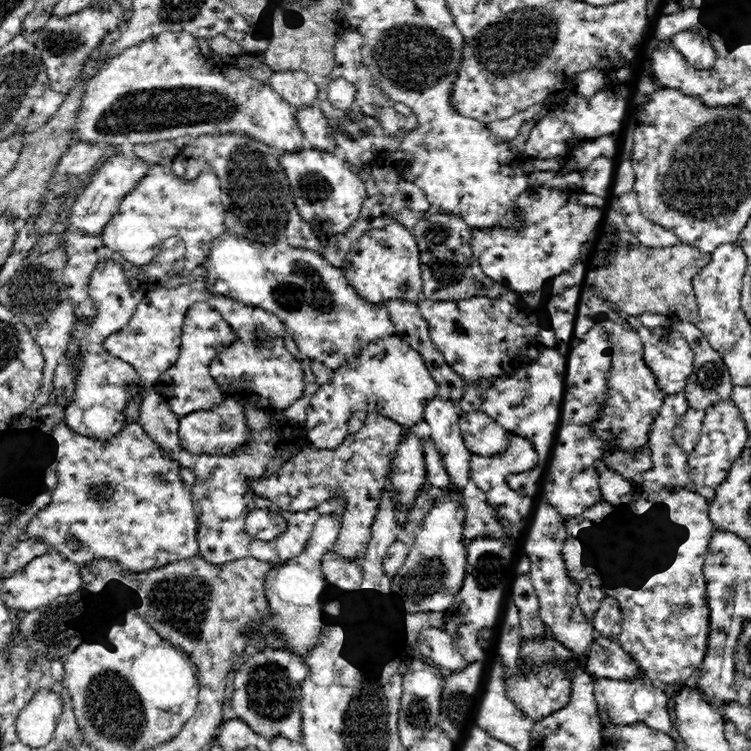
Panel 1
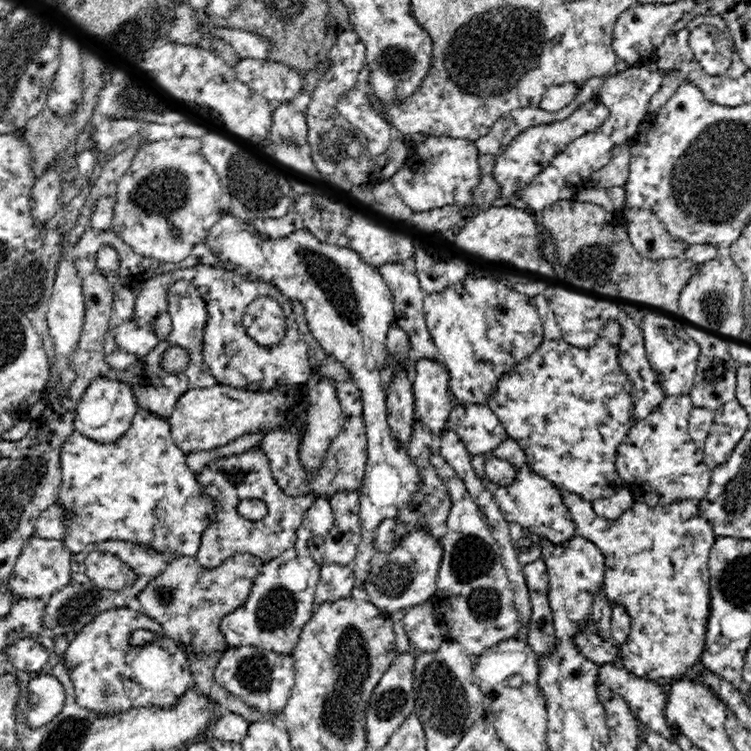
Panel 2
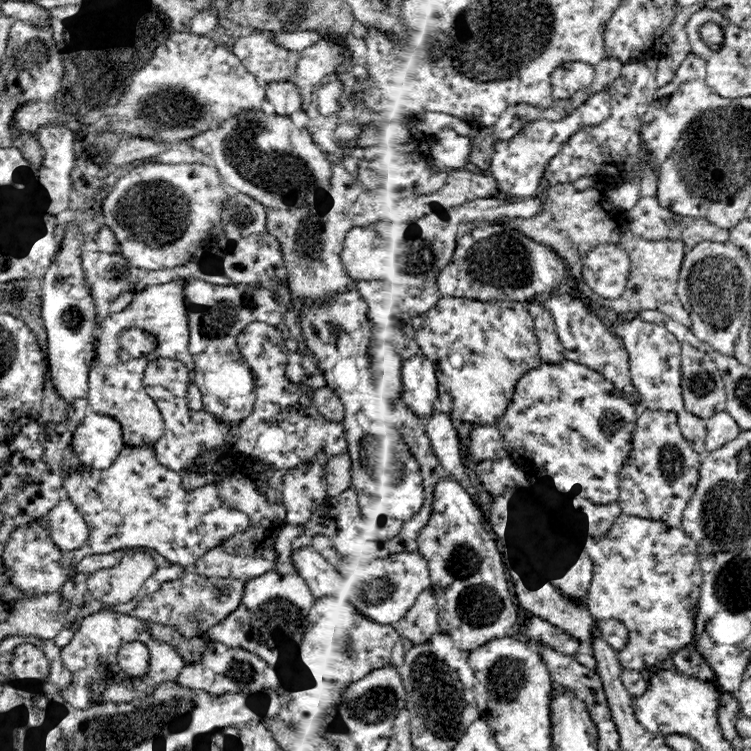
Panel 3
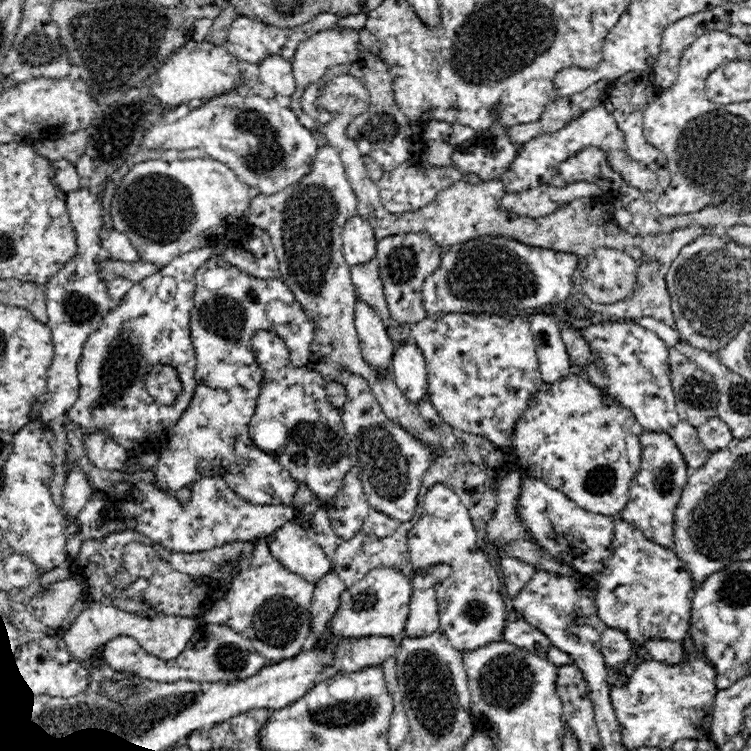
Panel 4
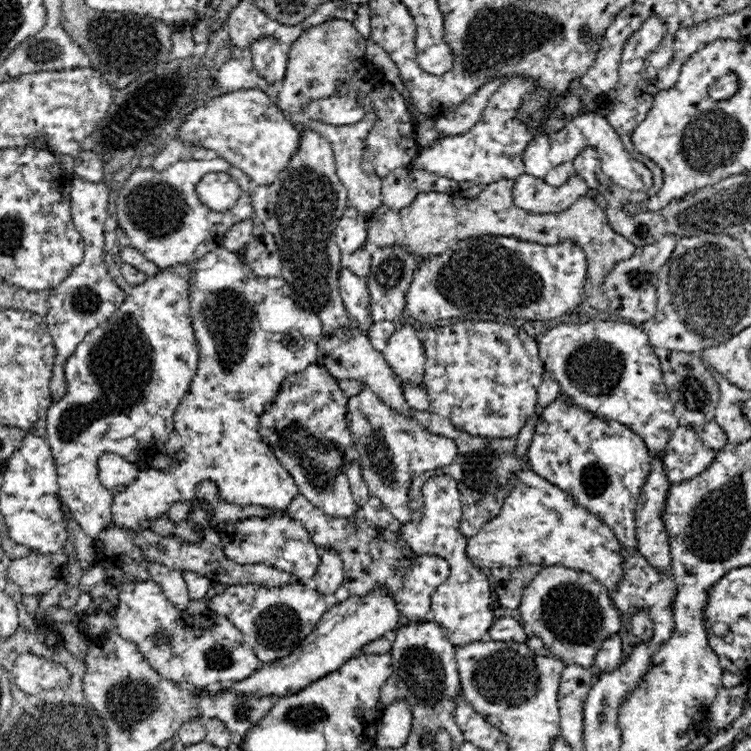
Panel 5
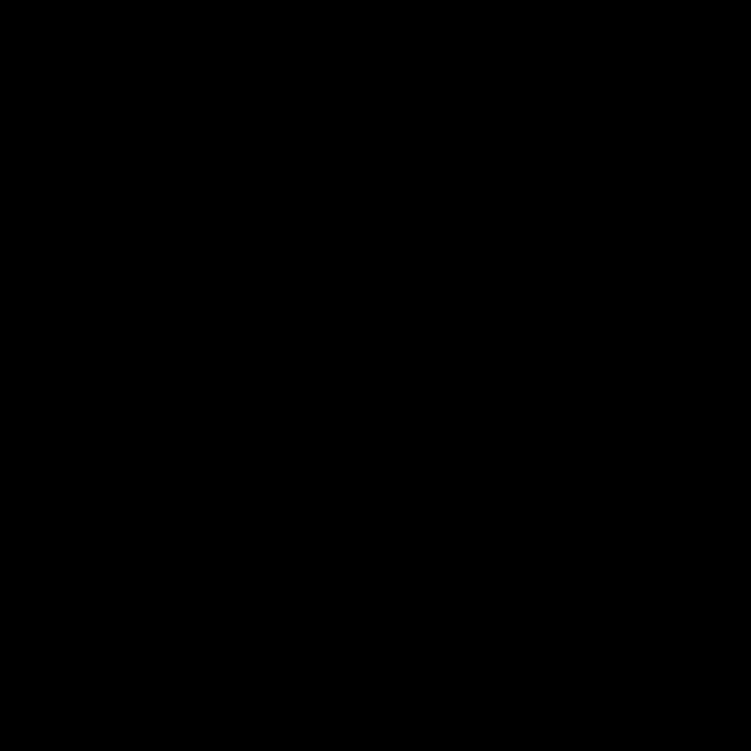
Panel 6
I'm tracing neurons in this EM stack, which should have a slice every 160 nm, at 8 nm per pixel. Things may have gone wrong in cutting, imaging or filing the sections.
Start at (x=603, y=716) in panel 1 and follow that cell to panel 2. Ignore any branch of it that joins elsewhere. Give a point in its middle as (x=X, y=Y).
(x=649, y=702)

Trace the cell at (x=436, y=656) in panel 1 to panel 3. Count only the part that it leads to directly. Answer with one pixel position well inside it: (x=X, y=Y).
(x=421, y=625)

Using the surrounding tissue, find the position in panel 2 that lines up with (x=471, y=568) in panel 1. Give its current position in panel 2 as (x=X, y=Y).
(x=456, y=554)

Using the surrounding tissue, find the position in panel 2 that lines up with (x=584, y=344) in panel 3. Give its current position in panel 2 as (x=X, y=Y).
(x=589, y=336)

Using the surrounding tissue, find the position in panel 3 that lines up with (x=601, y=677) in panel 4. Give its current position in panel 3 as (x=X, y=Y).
(x=602, y=672)

